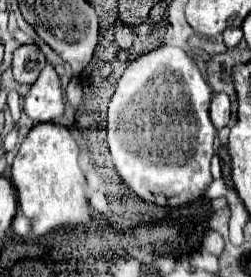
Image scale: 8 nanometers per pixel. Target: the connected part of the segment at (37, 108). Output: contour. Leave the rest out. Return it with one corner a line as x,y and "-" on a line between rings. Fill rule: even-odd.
50,64
40,72
38,80
32,84
24,98
24,112
34,122
54,122
64,114
64,94
60,88
60,78

